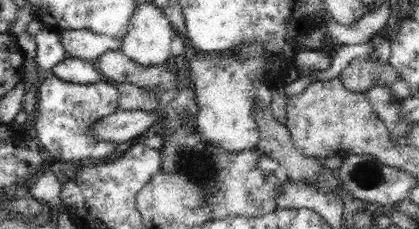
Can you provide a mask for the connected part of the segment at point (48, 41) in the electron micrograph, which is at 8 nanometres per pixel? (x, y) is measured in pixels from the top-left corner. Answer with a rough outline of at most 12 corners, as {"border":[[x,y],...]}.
{"border":[[44,28],[34,35],[37,68],[49,74],[66,58],[55,30]]}

